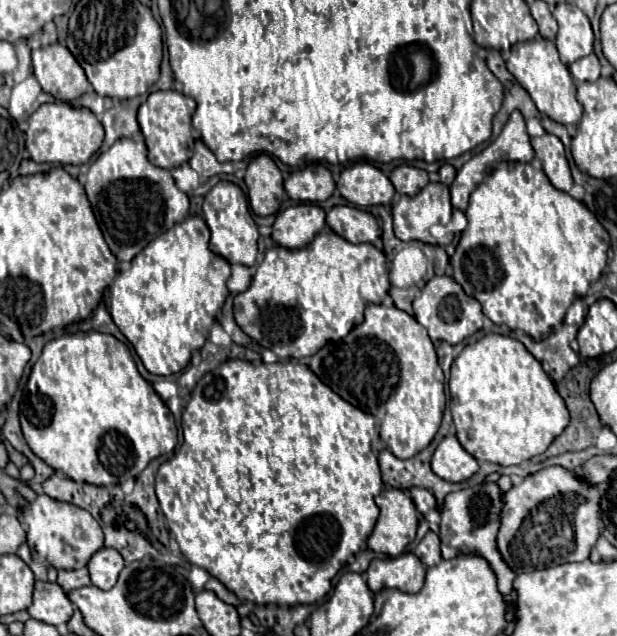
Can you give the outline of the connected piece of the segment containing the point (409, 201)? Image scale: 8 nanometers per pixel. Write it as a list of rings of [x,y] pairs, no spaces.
[[[428,183],[416,197],[402,195],[400,201],[392,207],[392,215],[394,215],[396,237],[402,241],[422,241],[422,243],[432,243],[432,245],[448,245],[452,241],[452,235],[446,235],[442,239],[436,239],[430,235],[430,225],[448,223],[452,215],[450,191],[442,183]]]

